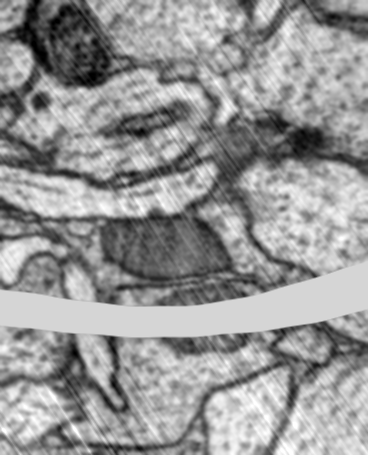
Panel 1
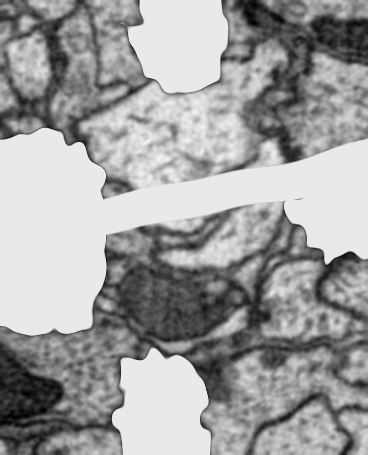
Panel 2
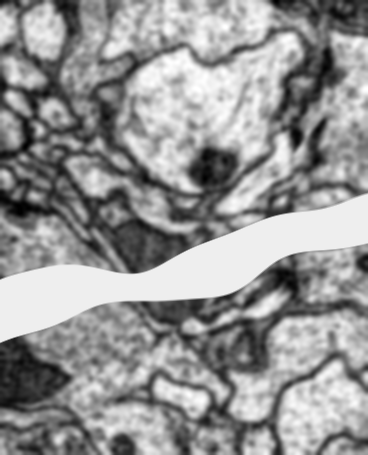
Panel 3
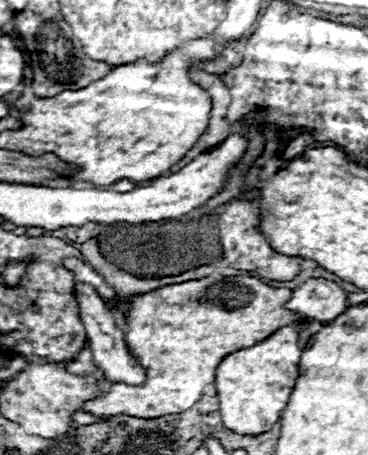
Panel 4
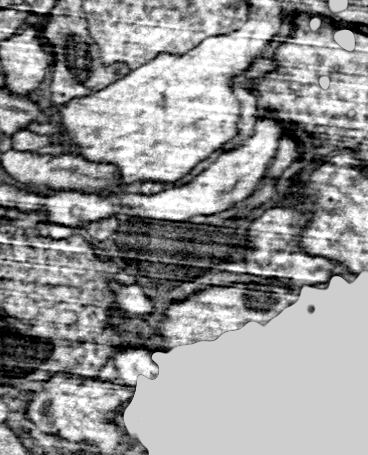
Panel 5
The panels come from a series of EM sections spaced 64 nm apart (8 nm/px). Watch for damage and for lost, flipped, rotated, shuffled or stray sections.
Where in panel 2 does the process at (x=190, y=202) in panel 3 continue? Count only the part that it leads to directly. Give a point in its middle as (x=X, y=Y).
(x=166, y=241)

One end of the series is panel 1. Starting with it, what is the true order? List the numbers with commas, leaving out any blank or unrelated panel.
1, 4, 5, 2, 3

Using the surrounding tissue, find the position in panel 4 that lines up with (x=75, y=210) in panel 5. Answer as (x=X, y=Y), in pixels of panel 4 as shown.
(x=55, y=208)

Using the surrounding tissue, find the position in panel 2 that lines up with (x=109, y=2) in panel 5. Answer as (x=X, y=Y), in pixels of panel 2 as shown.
(x=114, y=17)

